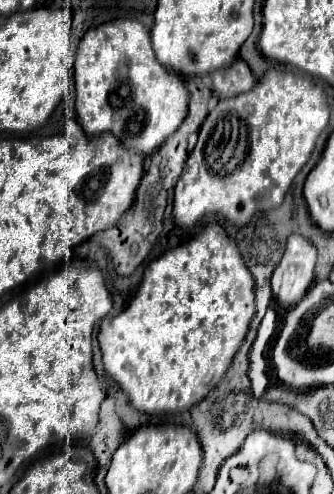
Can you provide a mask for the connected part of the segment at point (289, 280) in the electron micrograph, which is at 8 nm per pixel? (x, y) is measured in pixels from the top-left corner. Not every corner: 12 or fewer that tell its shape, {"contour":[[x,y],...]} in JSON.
{"contour":[[290,235],[272,273],[282,305],[298,303],[314,281],[316,247]]}

